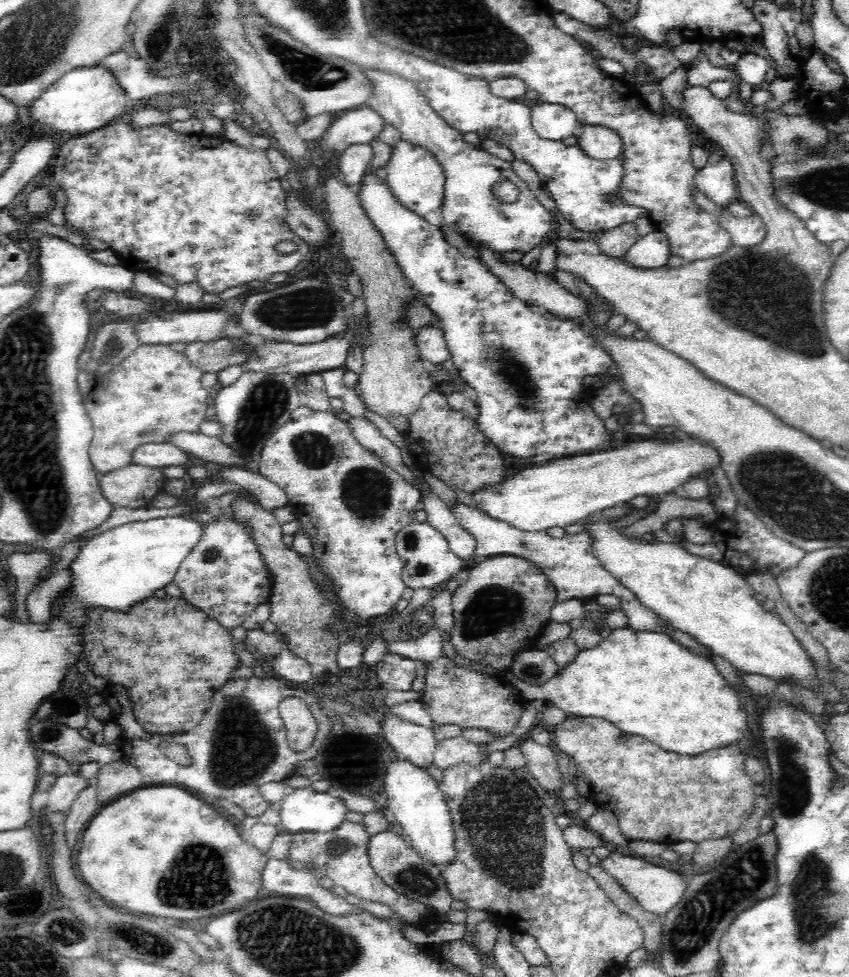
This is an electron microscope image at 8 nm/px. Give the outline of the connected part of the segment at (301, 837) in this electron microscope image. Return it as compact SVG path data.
M344 822L340 828L328 834L302 832L292 835L292 844L288 859L294 862L305 862L314 867L323 876L328 876L336 885L345 888L364 900L387 904L393 911L413 927L421 926L421 930L431 923L427 920L426 907L417 899L411 899L388 886L375 872L367 853L371 840L366 825L363 823Z

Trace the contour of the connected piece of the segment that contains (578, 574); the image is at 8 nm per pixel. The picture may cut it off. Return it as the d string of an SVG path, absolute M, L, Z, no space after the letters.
M462 503L453 513L460 526L472 535L476 543L474 552L476 556L487 559L500 555L514 556L538 567L554 587L554 593L556 593L554 605L576 600L576 598L581 600L587 596L614 594L621 598L619 607L629 618L630 628L639 631L660 630L662 632L658 627L659 619L655 612L645 607L629 588L622 586L620 581L606 570L595 551L596 532L593 530L586 529L574 535L566 533L562 538L554 538L545 530L522 530L513 524L496 520Z

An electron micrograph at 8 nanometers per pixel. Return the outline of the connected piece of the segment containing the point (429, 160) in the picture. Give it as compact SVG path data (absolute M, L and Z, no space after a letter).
M401 138L392 147L391 159L385 169L386 183L390 192L412 213L424 217L427 213L437 210L439 206L443 206L445 168L429 148Z

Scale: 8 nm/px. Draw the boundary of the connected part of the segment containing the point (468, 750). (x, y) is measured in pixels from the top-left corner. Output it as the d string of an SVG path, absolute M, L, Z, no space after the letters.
M462 736L440 740L433 753L432 764L439 769L446 769L461 761L479 764L482 759L478 746L462 739Z

